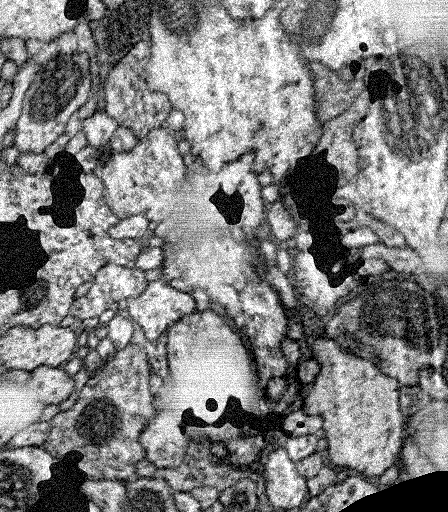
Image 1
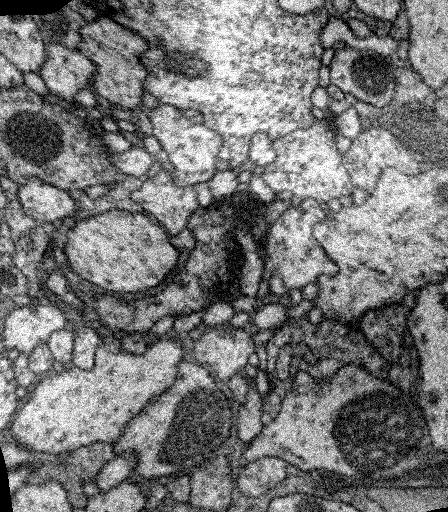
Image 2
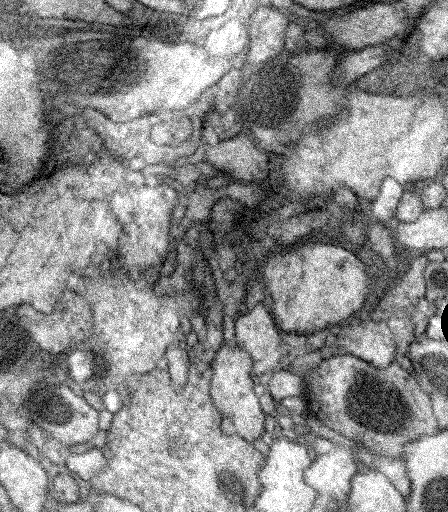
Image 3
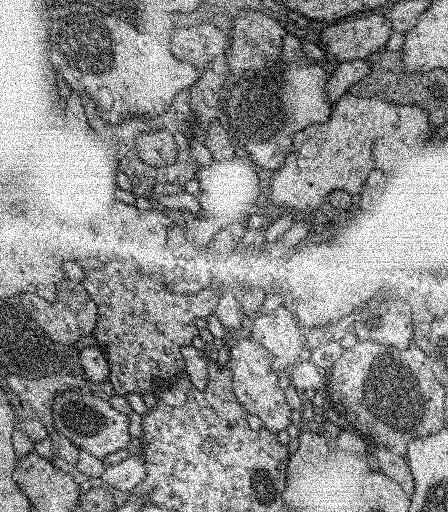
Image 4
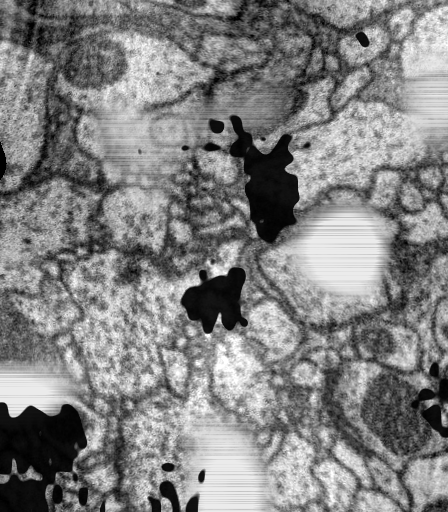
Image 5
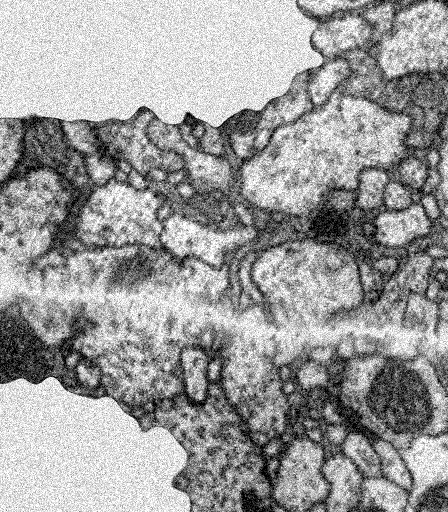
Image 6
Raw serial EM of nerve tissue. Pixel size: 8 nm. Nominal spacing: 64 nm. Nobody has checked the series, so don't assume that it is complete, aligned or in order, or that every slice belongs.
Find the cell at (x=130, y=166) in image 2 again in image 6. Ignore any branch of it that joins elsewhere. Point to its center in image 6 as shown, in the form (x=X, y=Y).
(x=313, y=375)

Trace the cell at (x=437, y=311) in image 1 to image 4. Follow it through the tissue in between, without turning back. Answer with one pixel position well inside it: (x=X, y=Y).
(x=269, y=111)

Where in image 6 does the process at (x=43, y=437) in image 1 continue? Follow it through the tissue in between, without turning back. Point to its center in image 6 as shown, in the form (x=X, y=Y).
(x=394, y=470)

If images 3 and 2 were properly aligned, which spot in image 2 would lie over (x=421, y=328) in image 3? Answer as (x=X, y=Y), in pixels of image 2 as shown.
(x=2, y=224)

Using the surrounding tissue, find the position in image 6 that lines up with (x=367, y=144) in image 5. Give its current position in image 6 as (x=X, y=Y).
(x=357, y=141)

